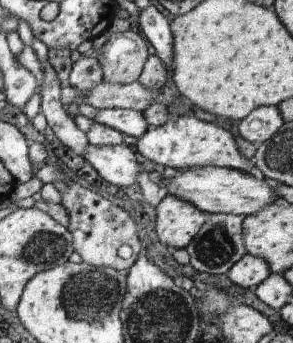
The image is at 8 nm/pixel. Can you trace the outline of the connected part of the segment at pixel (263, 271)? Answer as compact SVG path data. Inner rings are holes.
M248 253L244 254L244 257L237 261L229 271L228 277L231 281L244 289L256 287L271 274L268 262L264 258Z

